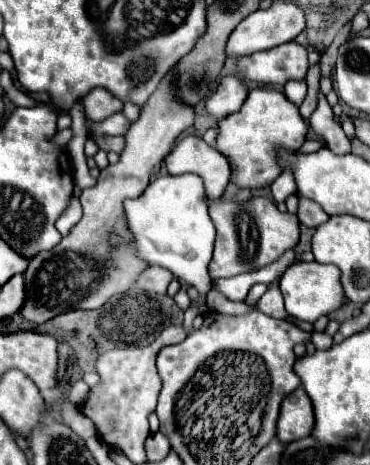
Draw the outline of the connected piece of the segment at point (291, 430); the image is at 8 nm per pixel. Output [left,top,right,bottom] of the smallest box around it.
[277,386,313,442]

